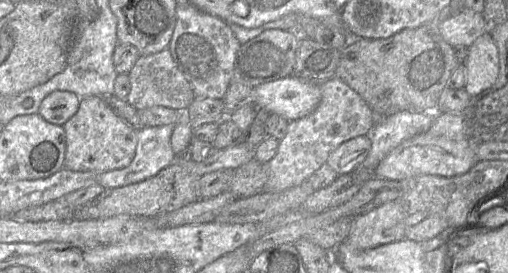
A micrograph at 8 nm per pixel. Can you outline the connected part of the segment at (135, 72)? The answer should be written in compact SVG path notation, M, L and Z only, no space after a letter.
M168 48L147 56L140 56L128 73L131 89L126 102L136 110L163 106L185 112L194 101L191 85L178 68Z

